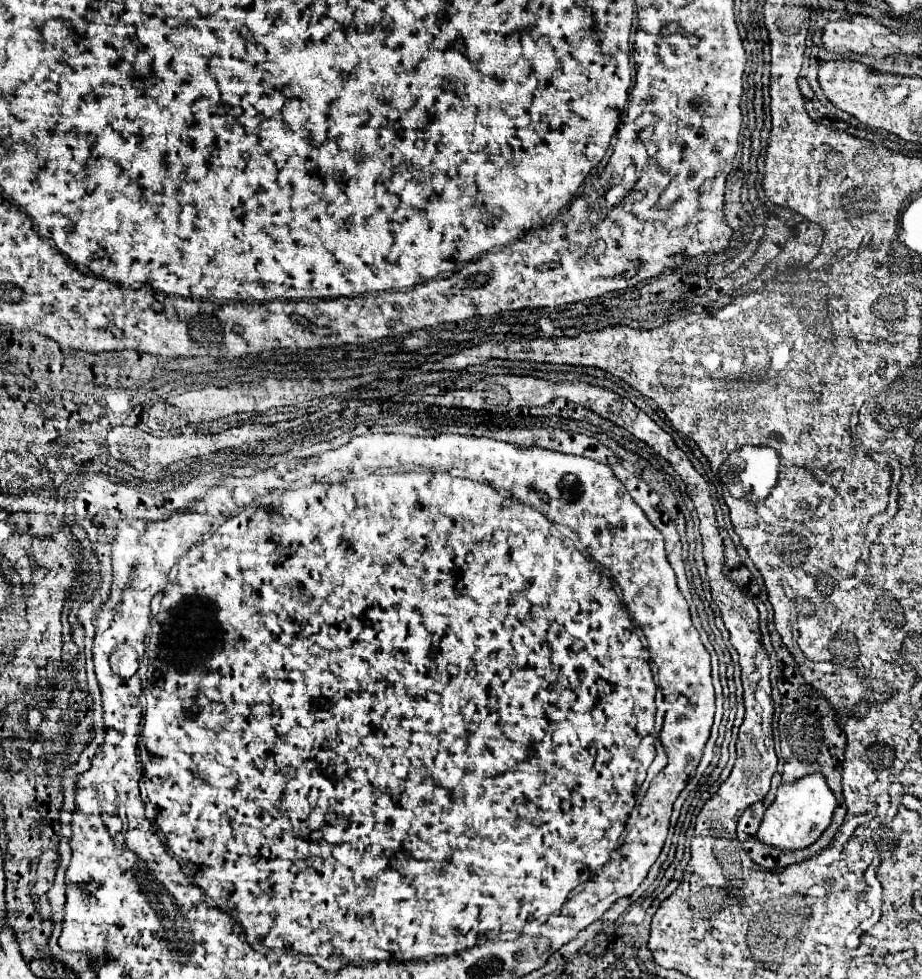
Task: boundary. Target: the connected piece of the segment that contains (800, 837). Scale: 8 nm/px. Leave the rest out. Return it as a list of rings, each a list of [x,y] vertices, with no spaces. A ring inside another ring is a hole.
[[[811,773],[793,783],[783,783],[777,789],[775,801],[767,807],[757,837],[777,849],[803,849],[817,841],[817,837],[829,827],[837,799],[821,773]]]

